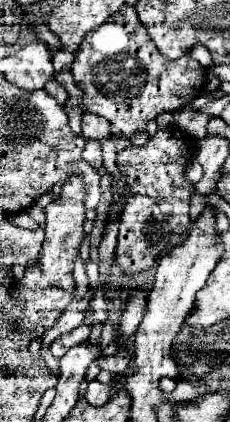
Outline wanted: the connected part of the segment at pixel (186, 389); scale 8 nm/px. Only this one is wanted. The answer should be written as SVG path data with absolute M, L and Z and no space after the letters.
M184 379L178 381L175 392L173 392L173 394L167 394L165 398L169 398L169 400L179 400L179 398L191 400L191 398L202 396L206 393L207 387L205 385L194 386L188 380Z

